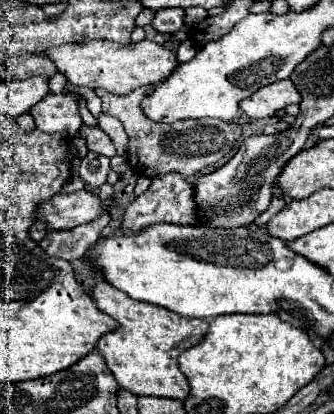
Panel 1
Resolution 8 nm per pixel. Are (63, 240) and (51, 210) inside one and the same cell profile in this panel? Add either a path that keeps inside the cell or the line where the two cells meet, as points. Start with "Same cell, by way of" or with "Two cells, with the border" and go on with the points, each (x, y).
Two cells, with the border (47, 231), (70, 230), (72, 228), (77, 227), (78, 225), (91, 223), (94, 219), (97, 219), (97, 216), (101, 216), (101, 214), (107, 210)

